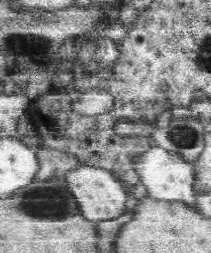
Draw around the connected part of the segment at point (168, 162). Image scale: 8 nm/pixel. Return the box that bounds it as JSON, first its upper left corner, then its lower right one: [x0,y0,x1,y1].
[135,146,195,208]

